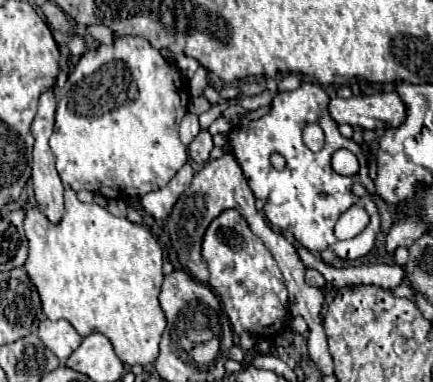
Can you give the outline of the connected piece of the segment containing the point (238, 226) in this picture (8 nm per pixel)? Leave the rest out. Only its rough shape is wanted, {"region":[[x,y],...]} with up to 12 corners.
{"region":[[235,211],[203,237],[209,287],[233,331],[275,339],[287,285]]}

